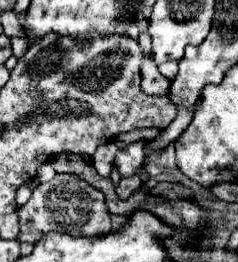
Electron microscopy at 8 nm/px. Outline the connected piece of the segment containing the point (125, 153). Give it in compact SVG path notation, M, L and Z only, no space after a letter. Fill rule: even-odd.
M135 142L123 150L117 152L113 166L119 170L121 178L133 176L139 168L143 168L145 164L145 142Z

